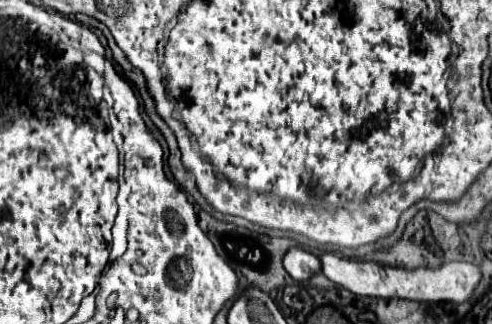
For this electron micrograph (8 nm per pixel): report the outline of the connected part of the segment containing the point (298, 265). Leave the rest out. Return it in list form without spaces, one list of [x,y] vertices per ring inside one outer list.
[[[289,247],[289,251],[283,255],[283,267],[297,281],[309,279],[311,273],[321,273],[319,259],[301,247]]]

